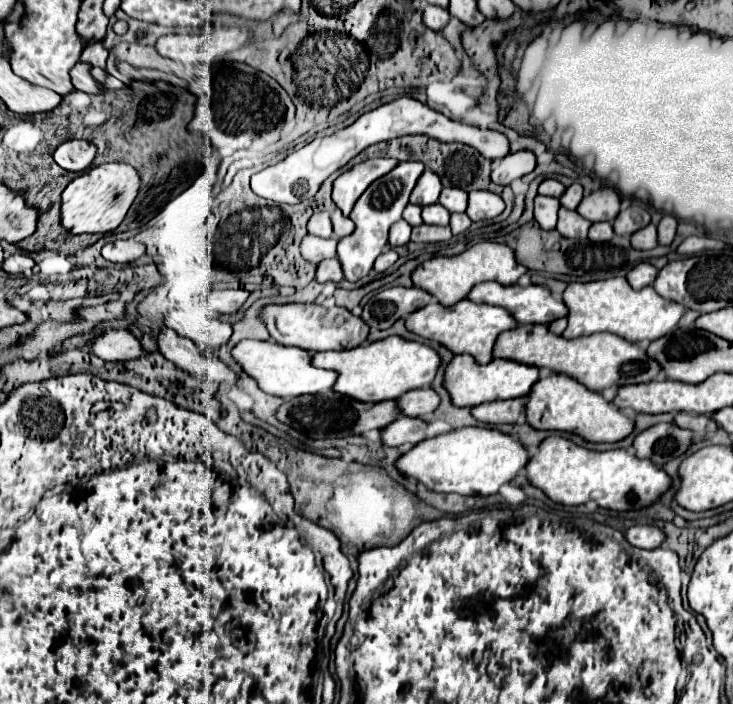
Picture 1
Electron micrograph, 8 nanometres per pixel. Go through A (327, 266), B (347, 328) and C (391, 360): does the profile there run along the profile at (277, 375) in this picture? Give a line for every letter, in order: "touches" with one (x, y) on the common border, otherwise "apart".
A: apart
B: touches (292, 346)
C: touches (325, 369)

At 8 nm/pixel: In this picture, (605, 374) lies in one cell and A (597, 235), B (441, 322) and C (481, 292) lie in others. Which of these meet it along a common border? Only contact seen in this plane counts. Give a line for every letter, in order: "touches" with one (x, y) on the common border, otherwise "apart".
A: apart
B: touches (497, 339)
C: touches (533, 323)

